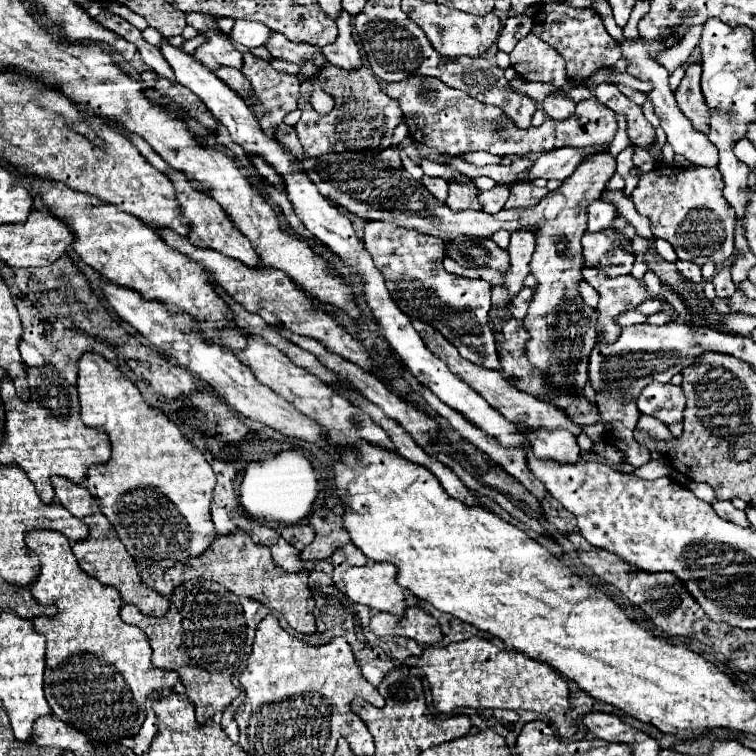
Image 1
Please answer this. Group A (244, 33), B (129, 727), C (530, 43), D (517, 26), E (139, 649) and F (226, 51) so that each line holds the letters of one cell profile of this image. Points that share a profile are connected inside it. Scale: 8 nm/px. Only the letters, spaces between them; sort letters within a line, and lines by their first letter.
A
B E
C
D
F

